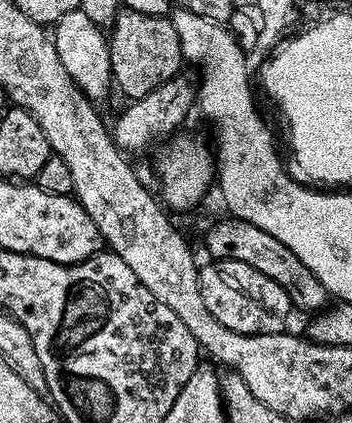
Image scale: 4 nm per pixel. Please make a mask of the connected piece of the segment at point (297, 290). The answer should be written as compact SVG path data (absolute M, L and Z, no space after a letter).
M233 216L225 217L220 219L206 234L206 250L210 253L211 259L236 260L264 272L264 276L268 276L268 280L276 280L276 284L280 284L280 288L284 288L284 292L288 292L291 307L295 311L303 310L306 316L327 309L328 291L324 288L324 284L320 284L320 280L316 280L312 268L308 268L308 264L304 264L304 260L300 260L300 256L296 256L296 252L292 252L292 248L280 244L280 240L276 240L276 236L264 232L264 228L256 228L256 224L252 224L248 220L240 220Z

